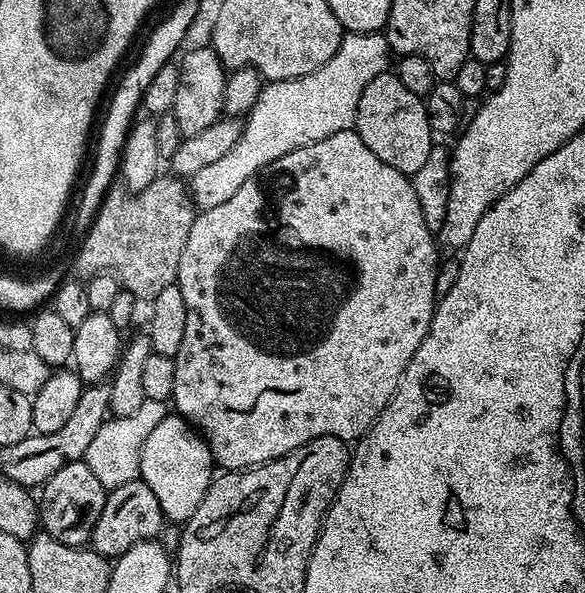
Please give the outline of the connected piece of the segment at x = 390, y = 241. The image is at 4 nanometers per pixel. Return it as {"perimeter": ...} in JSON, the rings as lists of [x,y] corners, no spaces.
{"perimeter":[[[354,128],[333,132],[333,136],[325,136],[325,140],[317,140],[313,144],[302,146],[285,156],[281,156],[276,162],[270,162],[269,165],[263,167],[258,176],[245,180],[245,184],[241,184],[241,188],[233,196],[229,196],[229,200],[225,200],[225,204],[217,204],[217,208],[209,208],[196,213],[193,228],[189,230],[189,240],[185,240],[185,248],[181,252],[181,260],[179,261],[177,284],[181,288],[181,296],[185,296],[187,315],[185,316],[185,337],[181,339],[181,348],[175,353],[174,357],[176,375],[173,381],[171,398],[173,399],[173,406],[175,402],[176,407],[174,406],[174,409],[207,439],[207,446],[211,449],[212,459],[218,465],[220,462],[224,471],[238,472],[250,470],[253,466],[264,466],[266,462],[283,458],[289,452],[309,444],[309,440],[317,440],[321,436],[337,436],[341,441],[348,444],[362,438],[371,429],[371,424],[378,418],[379,413],[390,404],[391,397],[397,392],[399,381],[409,364],[409,360],[413,360],[421,340],[425,340],[425,336],[429,332],[429,324],[431,323],[431,317],[435,315],[437,301],[434,290],[437,269],[435,250],[437,251],[436,239],[433,237],[432,231],[427,229],[423,220],[421,206],[417,204],[417,192],[413,192],[410,177],[397,172],[395,168],[389,168],[389,164],[377,160],[377,156],[373,156],[373,152],[369,152],[369,148],[365,148],[365,140],[361,140],[361,136]]]}

